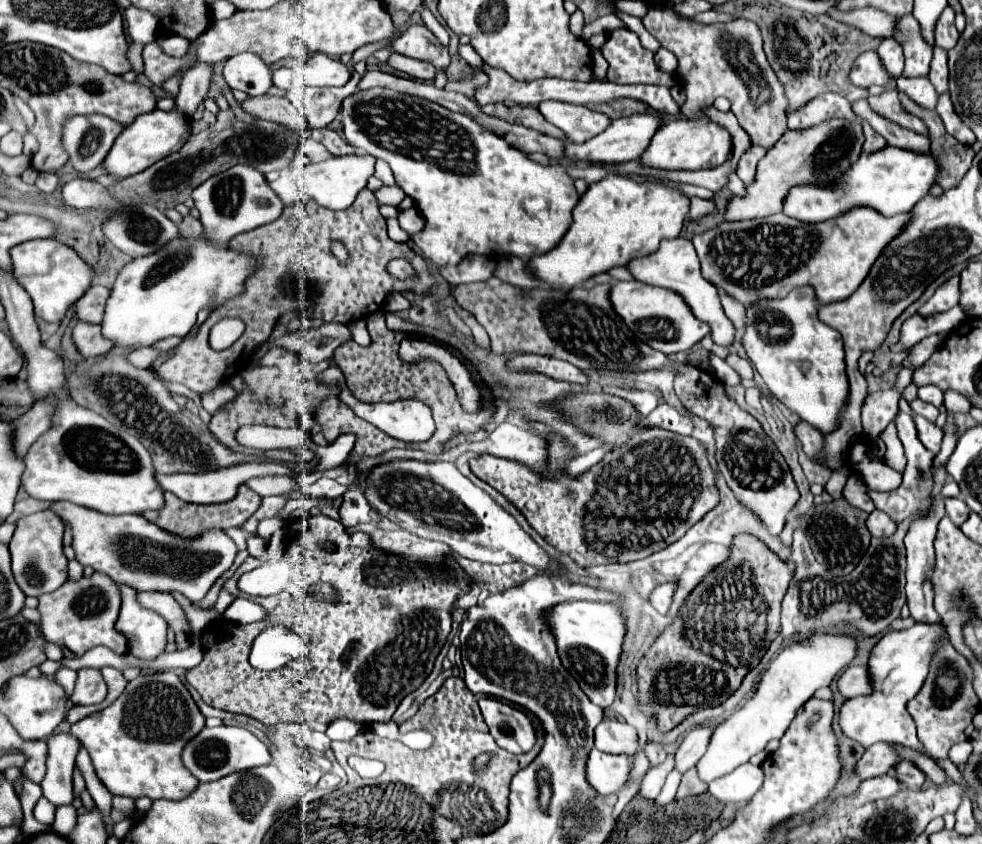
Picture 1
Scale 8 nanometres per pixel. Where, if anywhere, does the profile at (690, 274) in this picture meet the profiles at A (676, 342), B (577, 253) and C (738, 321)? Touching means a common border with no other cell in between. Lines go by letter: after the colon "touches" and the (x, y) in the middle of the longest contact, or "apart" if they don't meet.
A: touches (680, 296)
B: touches (654, 251)
C: touches (724, 313)

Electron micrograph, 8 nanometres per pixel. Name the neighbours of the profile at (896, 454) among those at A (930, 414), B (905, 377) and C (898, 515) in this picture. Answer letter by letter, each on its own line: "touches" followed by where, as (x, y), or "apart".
A: apart
B: touches (885, 428)
C: touches (902, 445)

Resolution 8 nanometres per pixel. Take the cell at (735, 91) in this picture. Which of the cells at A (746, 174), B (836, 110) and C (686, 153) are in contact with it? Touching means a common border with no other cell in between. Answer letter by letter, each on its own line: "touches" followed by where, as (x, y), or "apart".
A: touches (760, 145)
B: touches (787, 120)
C: touches (693, 117)

